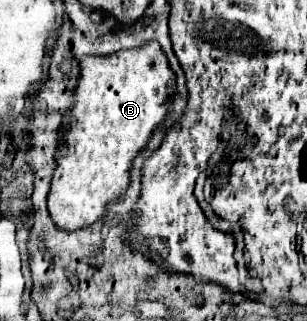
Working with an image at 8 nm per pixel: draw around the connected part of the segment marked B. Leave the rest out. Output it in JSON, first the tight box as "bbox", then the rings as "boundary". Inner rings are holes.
{"bbox":[48,41,176,231],"boundary":[[[150,41],[136,49],[116,51],[102,57],[82,59],[82,79],[76,87],[76,103],[68,111],[68,135],[66,147],[58,153],[58,167],[52,175],[48,211],[60,229],[76,231],[102,221],[112,201],[124,197],[130,187],[130,171],[138,153],[152,139],[152,133],[168,117],[170,101],[176,95],[176,73],[168,65],[156,41]]]}

